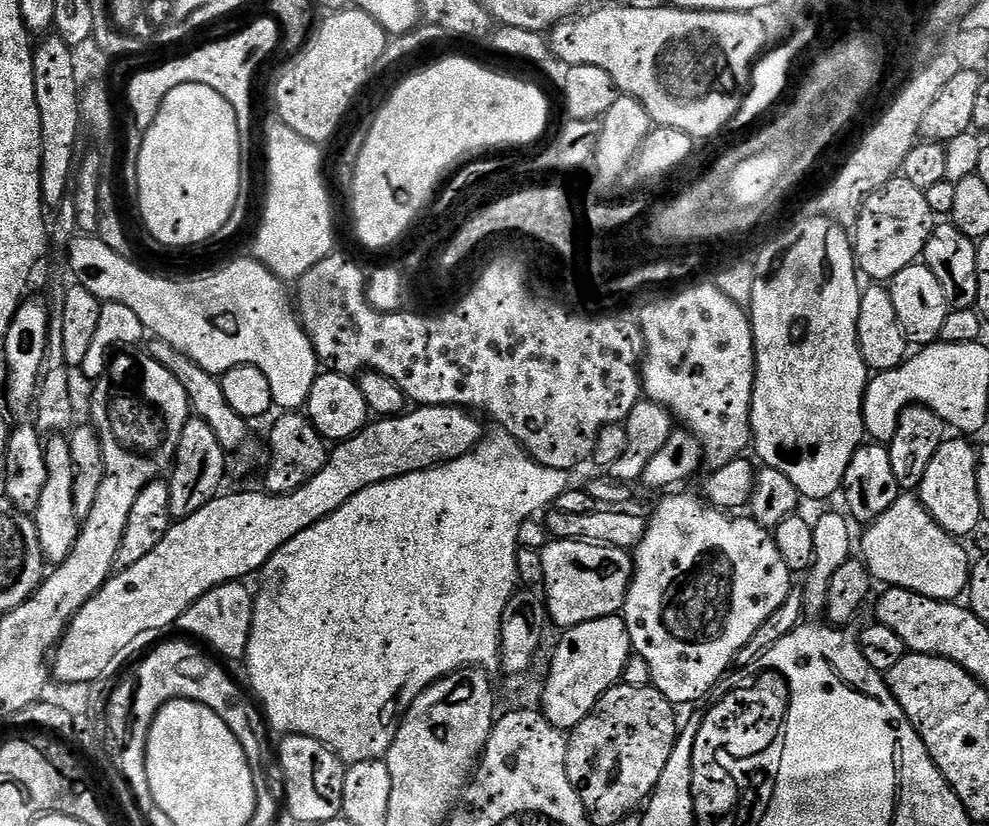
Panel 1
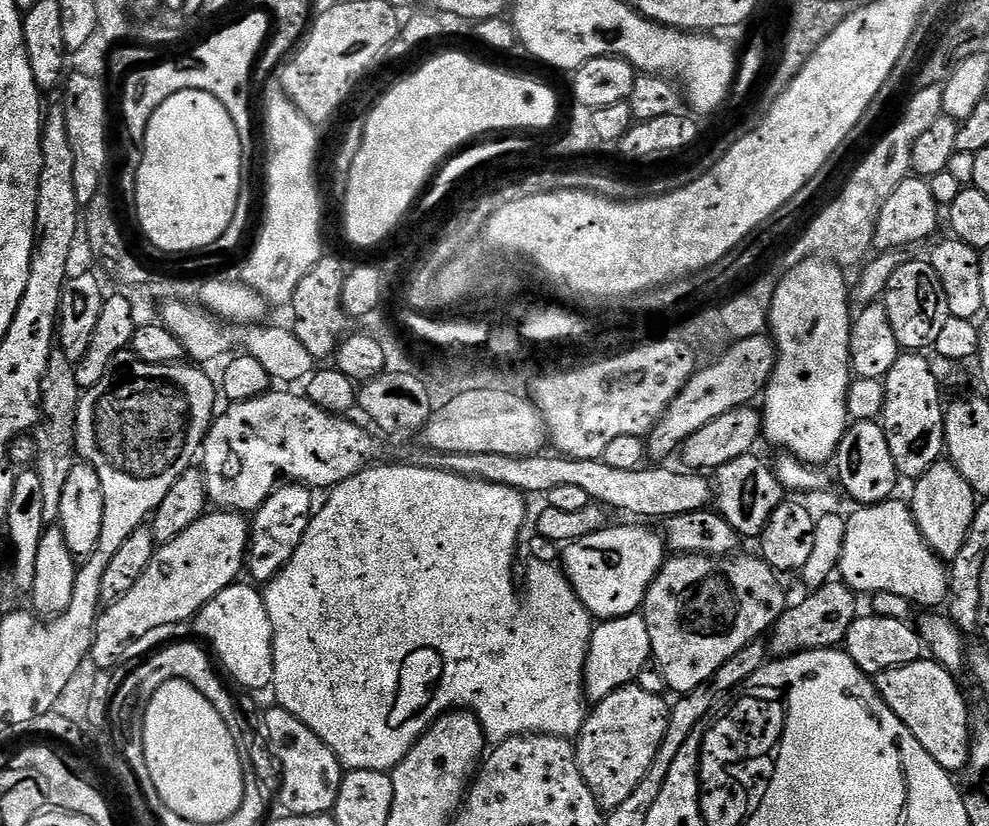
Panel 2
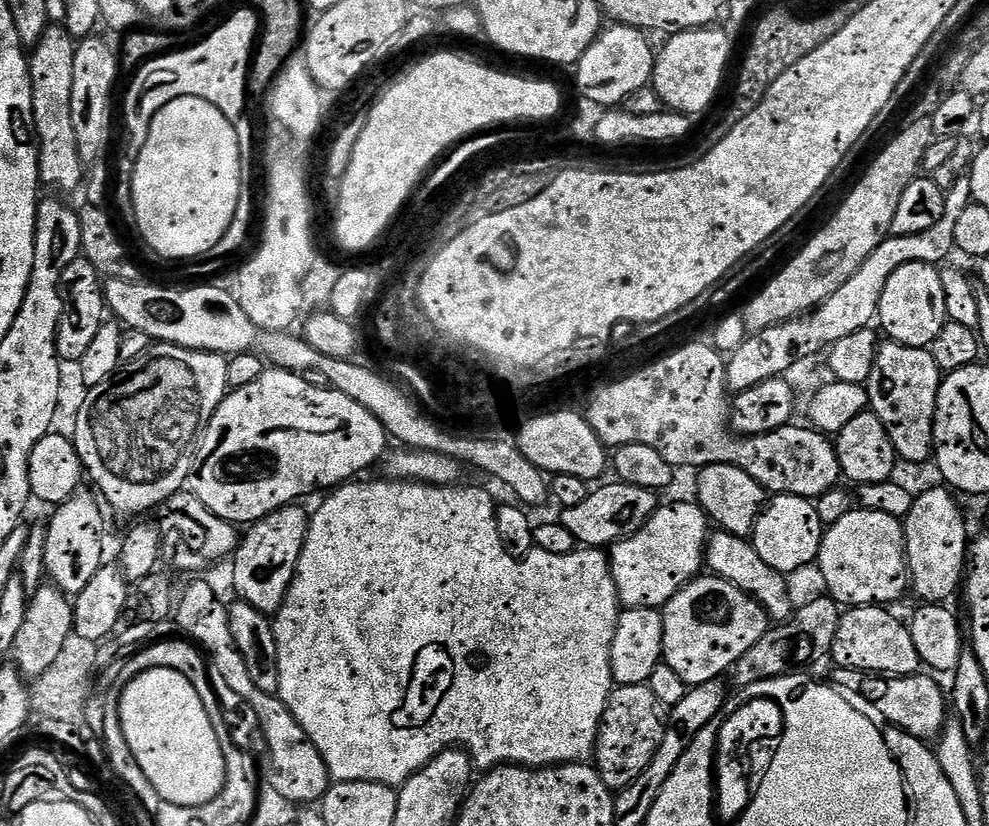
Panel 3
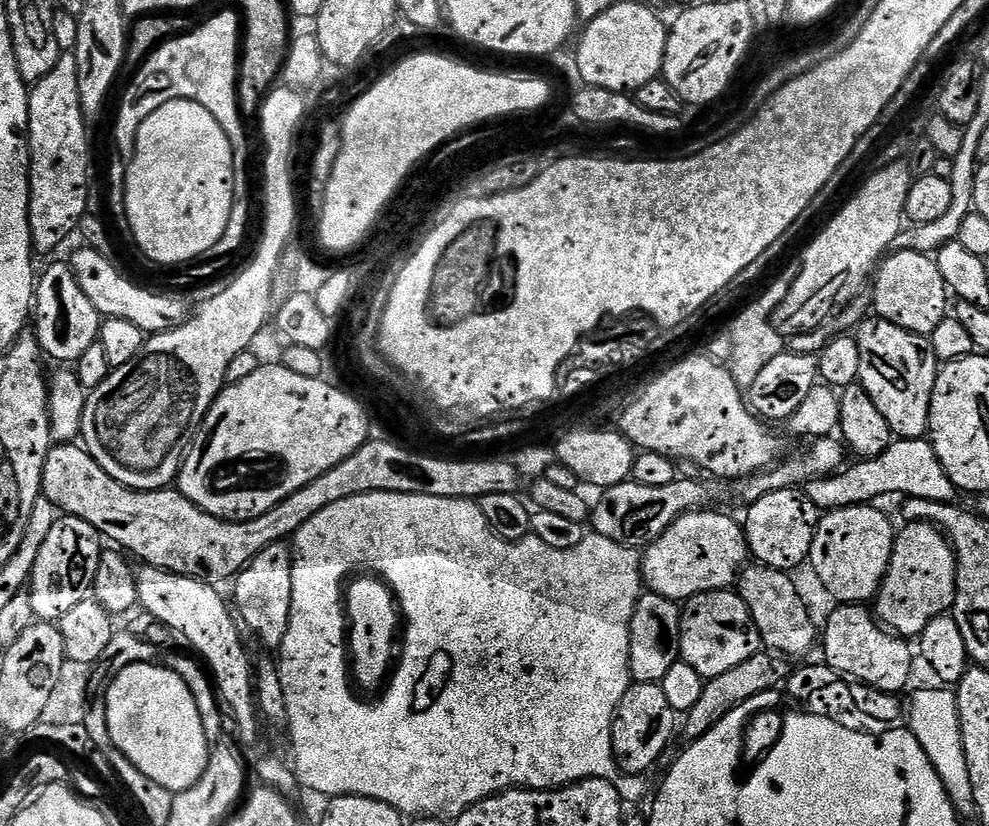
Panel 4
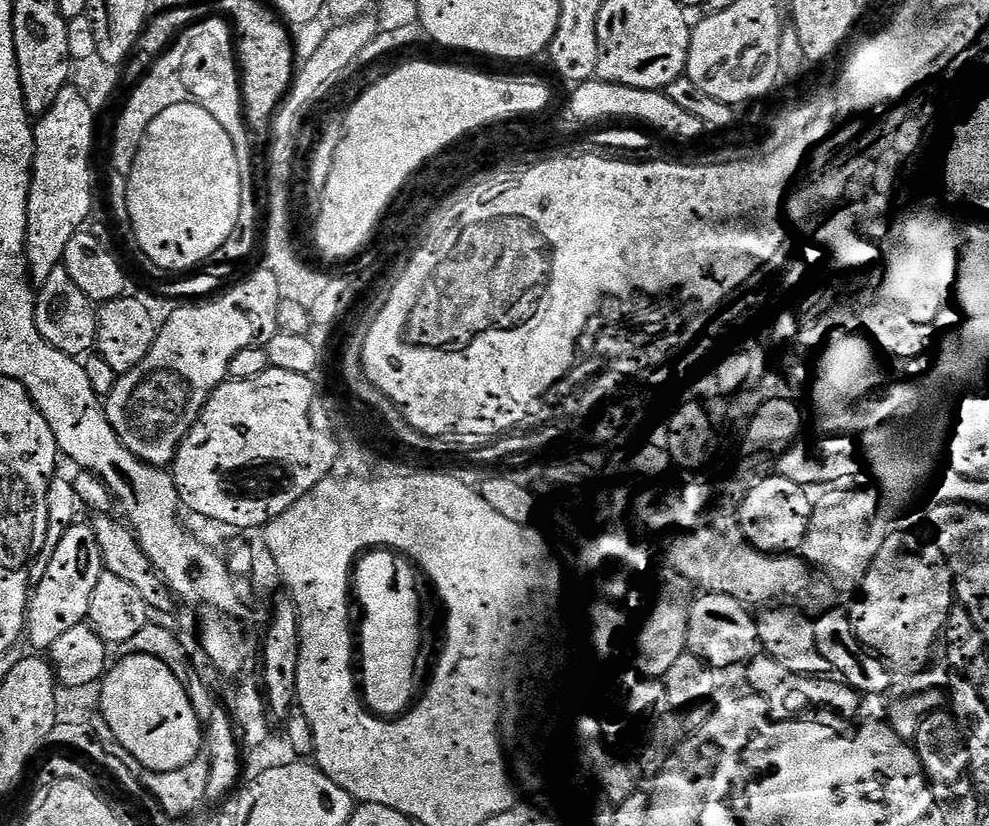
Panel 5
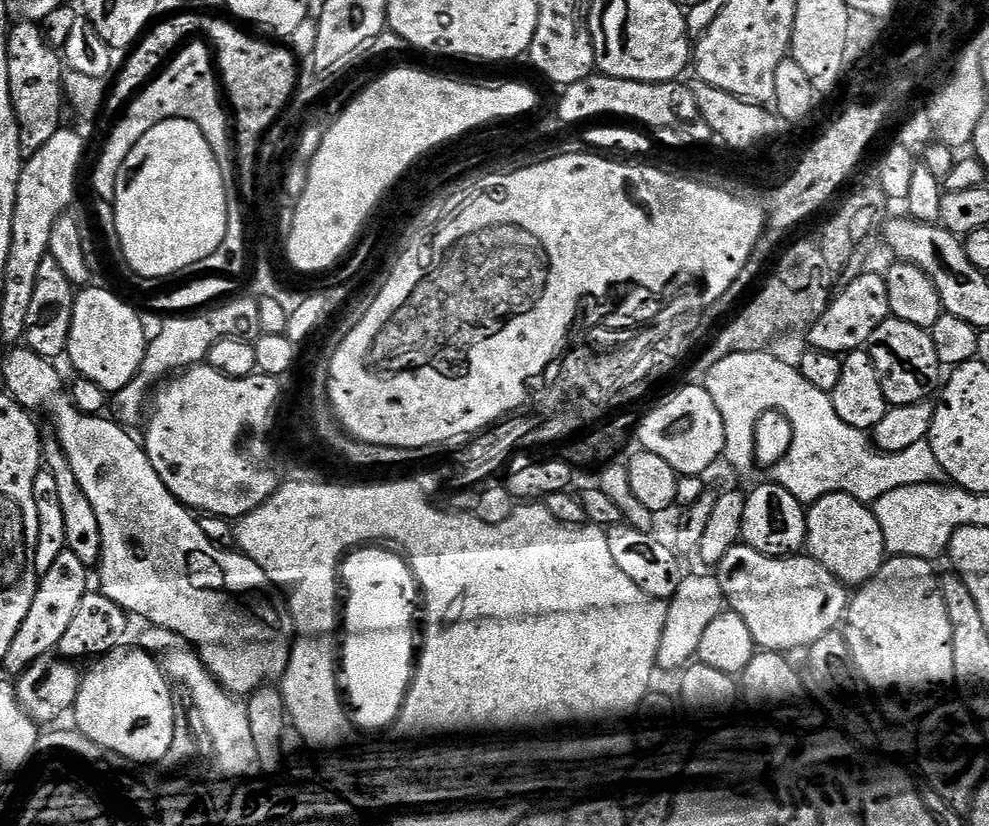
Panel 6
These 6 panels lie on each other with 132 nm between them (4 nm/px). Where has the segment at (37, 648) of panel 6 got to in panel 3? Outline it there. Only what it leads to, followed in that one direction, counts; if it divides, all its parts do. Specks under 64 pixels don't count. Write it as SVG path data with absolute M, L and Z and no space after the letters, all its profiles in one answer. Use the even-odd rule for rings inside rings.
M77 494L69 498L65 504L59 505L53 511L56 513L48 520L44 571L50 577L51 583L65 594L86 590L86 582L94 578L94 574L105 559L104 516L100 513L101 505L95 495L84 495Z

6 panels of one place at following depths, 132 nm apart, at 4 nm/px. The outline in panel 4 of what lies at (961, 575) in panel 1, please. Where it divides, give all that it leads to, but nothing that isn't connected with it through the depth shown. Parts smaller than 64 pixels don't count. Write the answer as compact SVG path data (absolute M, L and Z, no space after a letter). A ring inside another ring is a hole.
M855 504L853 508L833 508L825 511L816 527L810 566L817 572L840 604L868 602L880 591L880 584L892 561L897 529L892 528L888 516L876 506Z

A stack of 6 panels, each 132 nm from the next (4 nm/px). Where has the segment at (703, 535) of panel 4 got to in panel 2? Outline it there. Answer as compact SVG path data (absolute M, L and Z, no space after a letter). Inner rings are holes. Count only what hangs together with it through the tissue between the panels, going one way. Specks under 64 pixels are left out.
M640 522L628 523L632 524L624 524L621 528L605 526L600 532L567 545L562 552L562 565L564 564L564 572L569 580L567 583L584 604L584 609L600 622L637 615L643 609L646 594L666 559L666 540L659 531L651 532L650 529L643 528L640 525L643 523Z

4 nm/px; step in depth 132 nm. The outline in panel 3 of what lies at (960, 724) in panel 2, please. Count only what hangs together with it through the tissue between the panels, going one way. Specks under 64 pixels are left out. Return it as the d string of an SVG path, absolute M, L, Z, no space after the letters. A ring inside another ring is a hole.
M875 674L861 675L859 707L871 710L885 725L900 728L903 732L908 732L925 742L935 741L943 731L945 721L949 719L950 708L946 703L945 689L943 692L938 681L924 675L890 677Z

